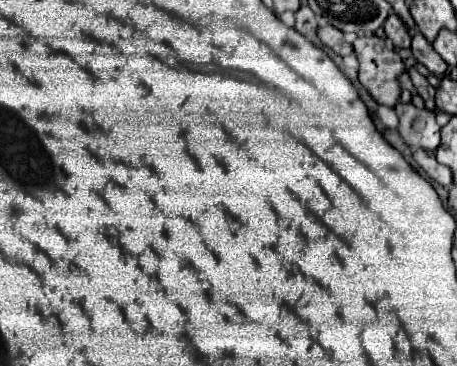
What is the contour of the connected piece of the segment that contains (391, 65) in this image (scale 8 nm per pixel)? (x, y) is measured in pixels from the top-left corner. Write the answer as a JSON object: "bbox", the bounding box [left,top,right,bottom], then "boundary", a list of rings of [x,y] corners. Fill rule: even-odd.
{"bbox":[355,35,405,107],"boundary":[[[377,35],[359,37],[355,43],[359,59],[359,81],[379,105],[395,107],[401,95],[399,75],[405,71],[401,57]]]}

